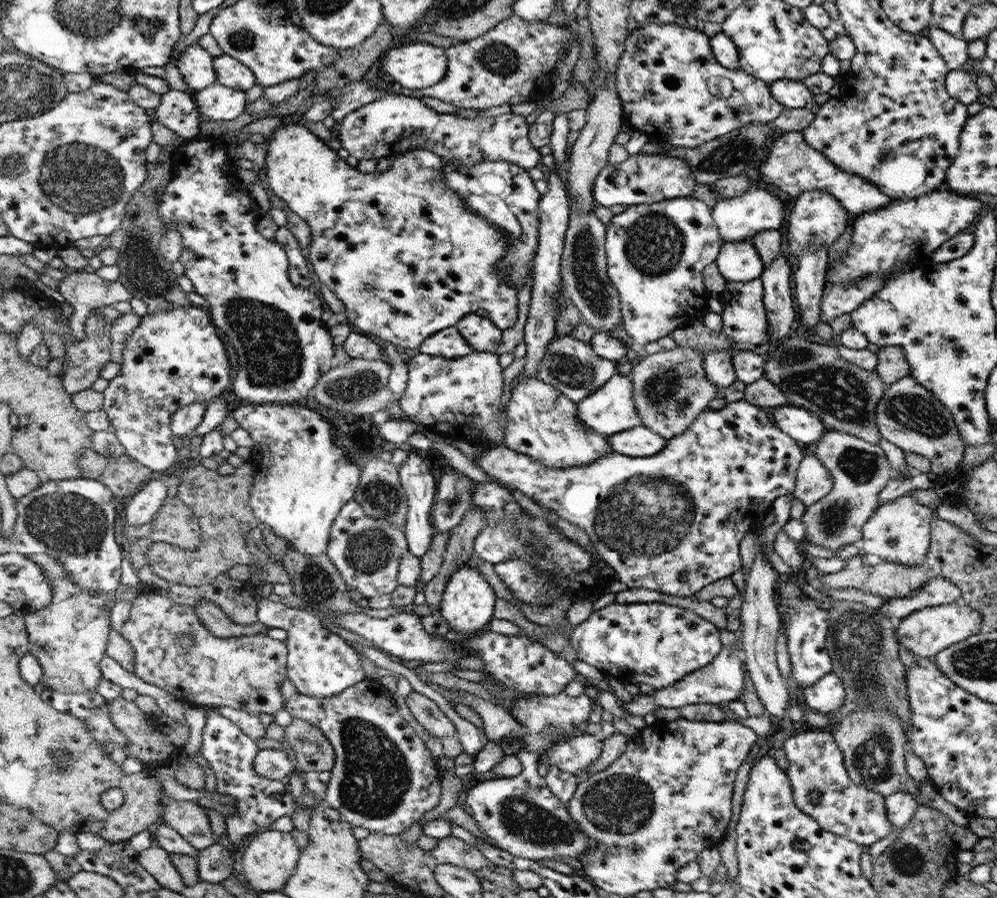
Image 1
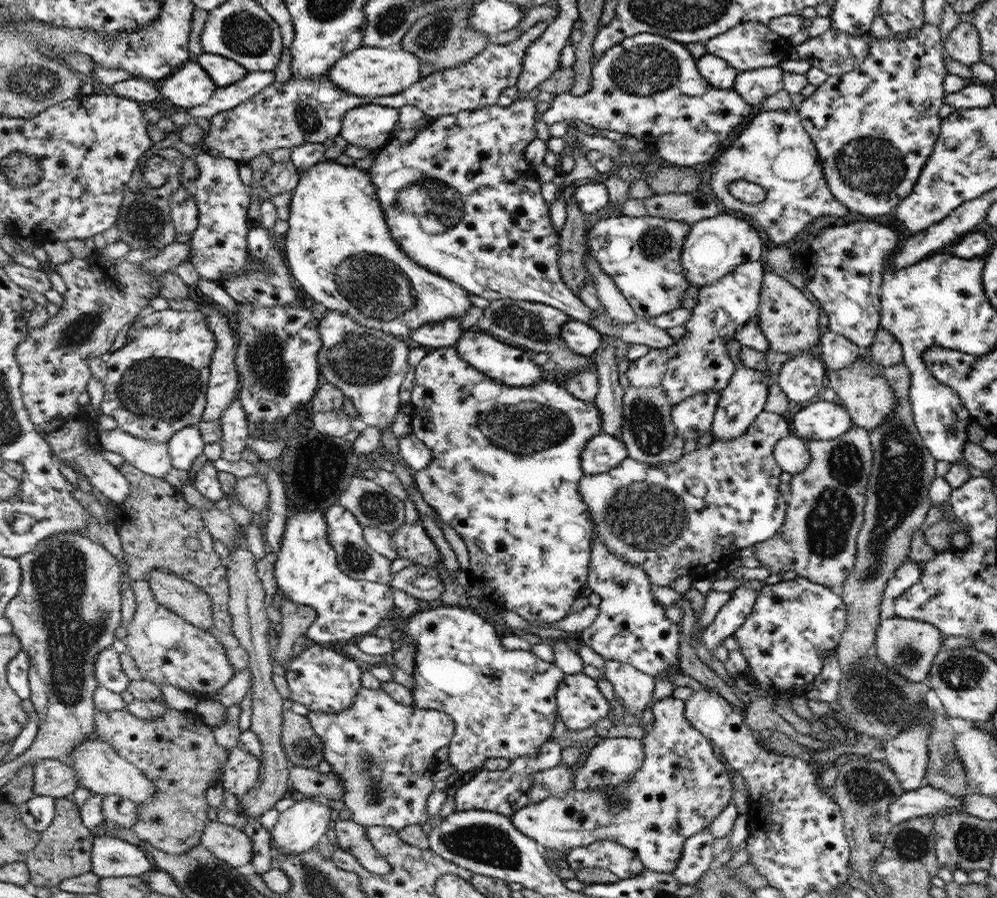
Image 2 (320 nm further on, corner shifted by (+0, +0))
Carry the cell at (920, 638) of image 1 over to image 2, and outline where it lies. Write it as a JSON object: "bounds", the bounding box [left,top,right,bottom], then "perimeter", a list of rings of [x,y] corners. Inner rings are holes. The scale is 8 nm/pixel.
{"bounds":[874,617,945,684],"perimeter":[[[899,617],[882,620],[876,629],[874,654],[885,666],[912,683],[923,684],[927,680],[936,656],[943,650],[945,638],[938,628],[923,621]]]}

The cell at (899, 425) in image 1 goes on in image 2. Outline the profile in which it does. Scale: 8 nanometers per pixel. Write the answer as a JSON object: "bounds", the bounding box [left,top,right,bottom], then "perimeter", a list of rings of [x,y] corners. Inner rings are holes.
{"bounds":[826,347,898,432],"perimeter":[[[871,347],[865,348],[857,356],[854,364],[839,371],[829,369],[826,376],[826,386],[832,387],[841,398],[841,404],[848,412],[854,426],[865,428],[869,432],[880,426],[898,406],[897,398],[889,382],[884,378],[885,367],[873,361],[870,351]]]}

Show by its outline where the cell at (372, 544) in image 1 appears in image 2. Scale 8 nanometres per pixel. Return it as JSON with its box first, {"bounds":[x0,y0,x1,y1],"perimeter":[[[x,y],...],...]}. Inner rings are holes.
{"bounds":[324,504,394,584],"perimeter":[[[334,504],[324,512],[327,520],[327,532],[330,534],[331,544],[334,546],[338,557],[339,567],[343,569],[349,577],[359,581],[378,581],[388,584],[394,573],[390,572],[392,559],[376,552],[367,542],[363,534],[363,525],[356,520],[355,513],[348,512],[343,505]]]}

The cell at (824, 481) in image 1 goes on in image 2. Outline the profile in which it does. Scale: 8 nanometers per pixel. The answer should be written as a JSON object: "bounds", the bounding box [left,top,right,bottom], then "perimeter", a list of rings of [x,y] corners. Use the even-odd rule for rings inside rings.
{"bounds":[774,434,810,475],"perimeter":[[[790,434],[776,444],[774,455],[780,468],[792,475],[802,472],[810,460],[810,453],[805,440]]]}

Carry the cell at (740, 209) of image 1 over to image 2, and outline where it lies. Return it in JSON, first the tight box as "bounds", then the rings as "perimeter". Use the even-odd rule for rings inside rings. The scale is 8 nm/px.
{"bounds":[682,211,764,286],"perimeter":[[[723,211],[718,216],[690,225],[690,234],[682,250],[684,274],[687,274],[690,286],[714,284],[732,273],[740,264],[755,262],[764,252],[764,240],[760,238],[760,231],[754,230],[752,223],[742,216]]]}

